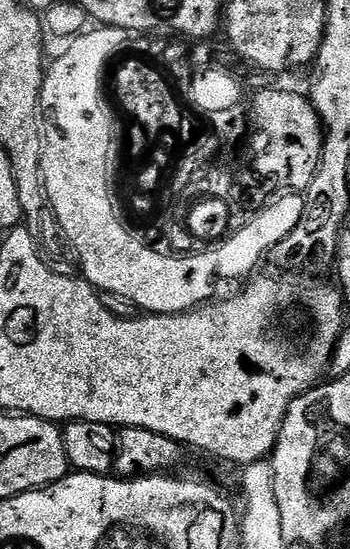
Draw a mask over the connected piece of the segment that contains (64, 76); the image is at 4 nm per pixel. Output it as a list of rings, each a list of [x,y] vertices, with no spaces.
[[[97,26],[83,35],[76,36],[67,44],[68,47],[56,60],[51,60],[44,76],[44,84],[40,90],[40,109],[45,116],[52,118],[56,127],[47,128],[42,139],[42,173],[44,188],[48,194],[48,207],[56,214],[60,227],[66,238],[72,242],[76,255],[80,258],[83,278],[87,279],[97,291],[105,296],[116,295],[132,304],[133,308],[153,315],[181,315],[184,311],[194,311],[197,307],[213,298],[212,290],[216,287],[216,278],[240,279],[251,276],[257,270],[260,258],[280,246],[280,242],[298,225],[306,203],[299,194],[284,193],[278,198],[278,205],[272,211],[259,213],[248,219],[246,229],[238,231],[238,238],[232,239],[228,247],[215,251],[213,255],[200,255],[200,259],[177,261],[176,259],[160,259],[160,255],[152,255],[152,251],[144,251],[136,239],[131,239],[120,227],[120,219],[116,215],[116,207],[112,199],[112,171],[121,166],[122,131],[116,122],[116,114],[104,95],[104,70],[109,63],[125,50],[130,39],[129,32],[121,27]]]

